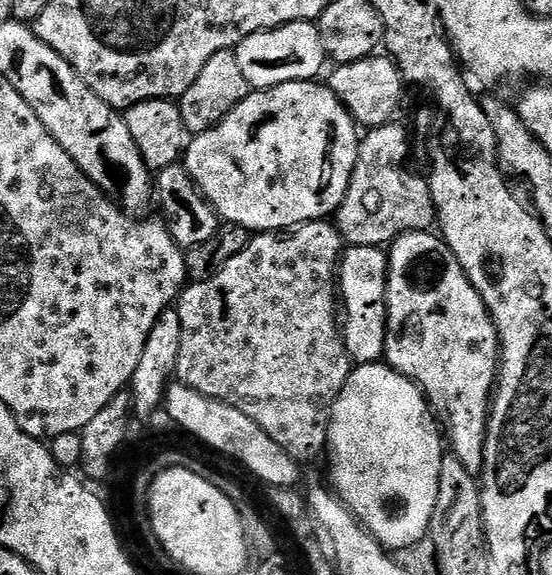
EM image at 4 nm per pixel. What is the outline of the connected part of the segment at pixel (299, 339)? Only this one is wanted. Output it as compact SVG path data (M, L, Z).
M331 221L302 223L300 227L286 231L265 231L252 237L245 249L241 249L241 253L237 253L237 257L233 257L233 261L229 261L225 269L221 269L221 273L217 273L209 281L184 286L177 300L177 310L181 317L181 349L175 366L178 382L205 397L216 399L225 405L233 405L233 409L241 409L245 417L253 417L253 421L257 421L257 425L261 425L261 429L265 429L265 433L269 433L269 437L273 437L273 441L277 441L277 445L281 445L281 449L285 449L285 453L289 453L296 461L315 459L322 451L324 454L328 450L327 434L331 428L331 410L353 370L353 360L343 344L341 315L337 310L337 276L344 250L345 244L339 228Z

